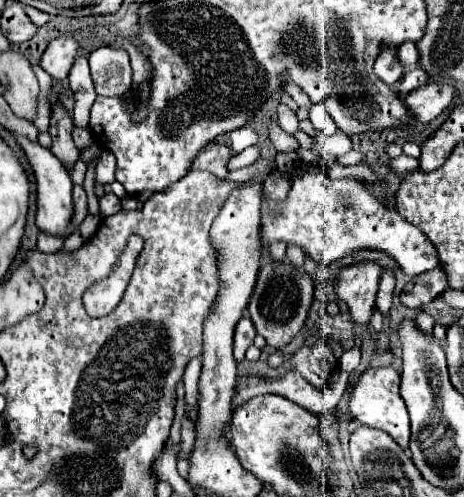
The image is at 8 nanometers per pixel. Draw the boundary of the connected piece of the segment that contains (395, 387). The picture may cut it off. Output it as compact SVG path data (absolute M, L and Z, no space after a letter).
M377 367L377 369L367 369L353 381L353 391L349 399L349 409L357 421L363 425L381 429L389 433L401 447L407 447L409 443L409 415L405 409L405 403L401 401L399 395L399 373L393 367Z

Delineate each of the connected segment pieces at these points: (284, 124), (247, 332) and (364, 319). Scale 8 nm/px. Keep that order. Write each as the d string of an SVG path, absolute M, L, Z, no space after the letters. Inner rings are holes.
M279 105L279 127L289 133L289 135L295 135L295 131L299 129L299 121L297 121L297 115L287 107L287 105Z
M241 317L237 327L235 327L235 337L233 337L233 355L235 355L235 361L243 361L245 359L245 351L253 345L253 339L255 339L255 329L253 329L253 323L249 321L249 317Z
M361 263L343 269L339 275L337 297L347 303L351 321L357 327L367 327L375 313L375 297L379 291L381 267L377 263Z

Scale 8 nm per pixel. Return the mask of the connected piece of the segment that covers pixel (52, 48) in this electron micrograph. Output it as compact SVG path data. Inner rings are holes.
M57 37L49 43L41 57L41 67L55 79L65 79L73 65L79 43L73 37Z

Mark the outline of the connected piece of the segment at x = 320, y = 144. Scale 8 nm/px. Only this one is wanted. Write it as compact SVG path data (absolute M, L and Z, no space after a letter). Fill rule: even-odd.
M337 131L335 135L331 135L331 137L321 137L319 133L315 133L315 149L301 149L299 147L299 157L305 161L305 163L313 163L317 157L321 157L321 155L335 155L335 157L339 157L339 155L345 155L347 151L351 151L351 139L345 135L345 133L341 133L341 131Z

